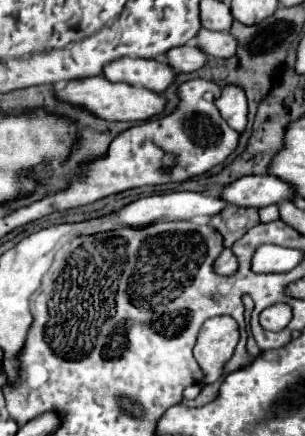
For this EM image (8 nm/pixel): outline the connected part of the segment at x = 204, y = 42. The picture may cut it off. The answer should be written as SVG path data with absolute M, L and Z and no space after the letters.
M202 29L198 33L198 45L204 53L208 53L210 57L218 57L218 59L228 59L232 55L236 55L236 47L238 47L238 41L232 33L228 31L222 31L222 33L216 33L216 31L208 31L208 29Z

